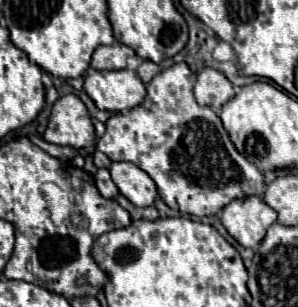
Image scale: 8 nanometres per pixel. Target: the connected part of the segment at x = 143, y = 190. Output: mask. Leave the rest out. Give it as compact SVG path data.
M112 162L110 174L120 194L126 196L134 206L152 206L158 190L154 180L130 162Z

